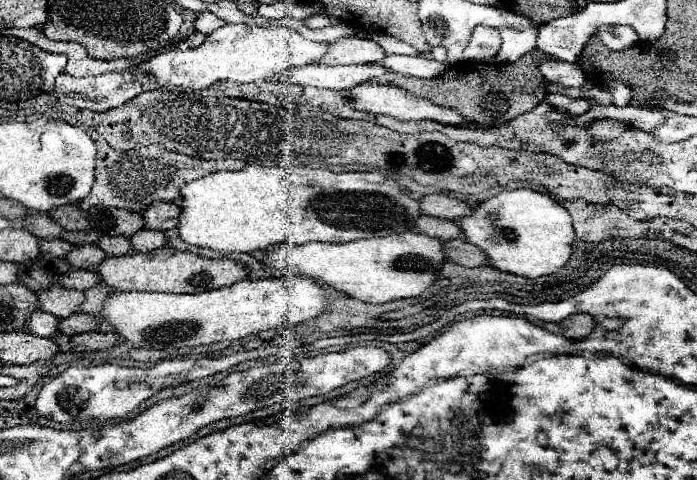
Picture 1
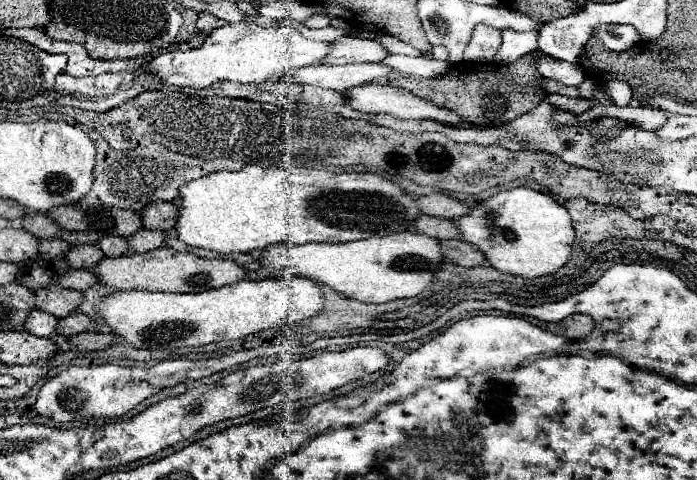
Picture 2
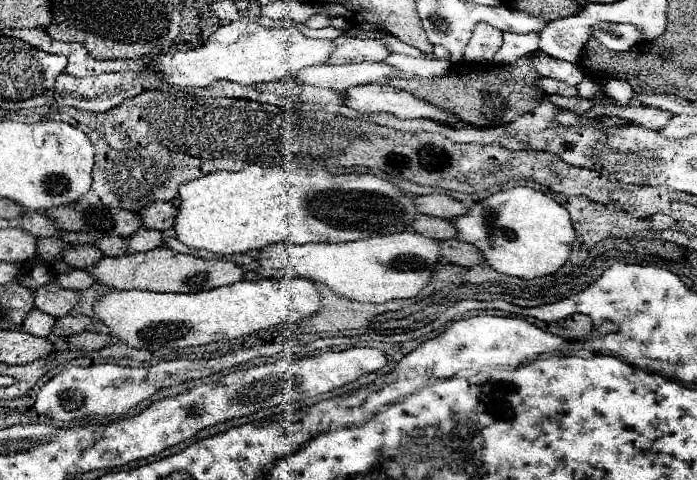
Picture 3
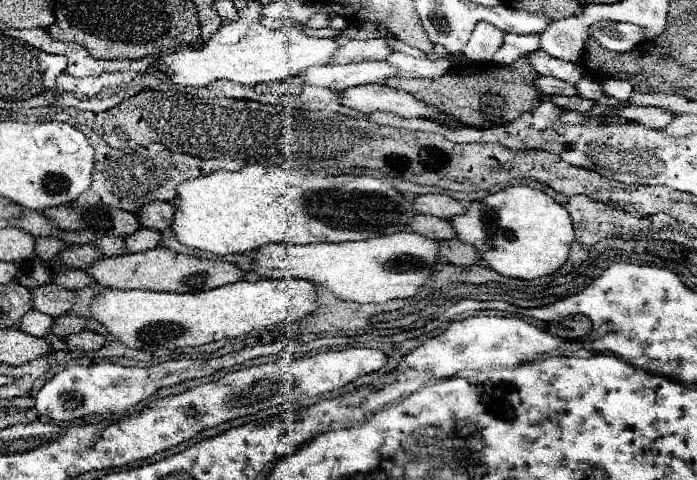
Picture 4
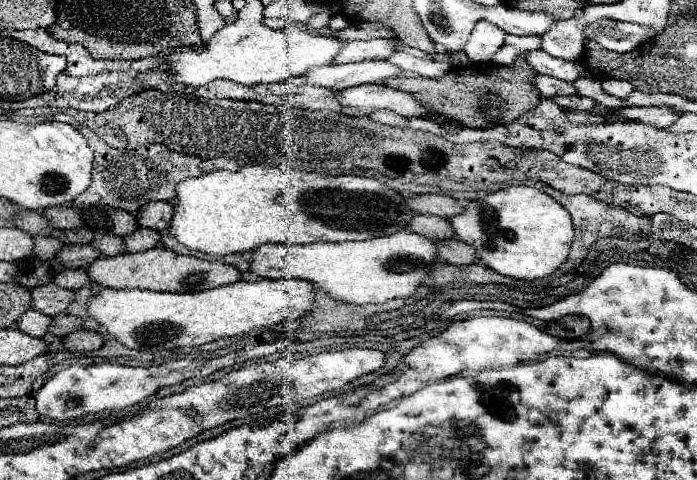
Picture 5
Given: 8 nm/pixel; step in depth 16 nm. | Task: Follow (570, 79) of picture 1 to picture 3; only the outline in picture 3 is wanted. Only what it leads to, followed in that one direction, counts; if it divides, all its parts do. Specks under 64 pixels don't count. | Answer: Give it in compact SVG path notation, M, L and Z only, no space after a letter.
M538 52L532 56L532 64L534 68L546 76L546 78L554 78L554 80L560 80L568 86L578 86L584 78L584 72L580 70L578 64L572 64L572 62L564 62L564 60L556 60L544 52Z

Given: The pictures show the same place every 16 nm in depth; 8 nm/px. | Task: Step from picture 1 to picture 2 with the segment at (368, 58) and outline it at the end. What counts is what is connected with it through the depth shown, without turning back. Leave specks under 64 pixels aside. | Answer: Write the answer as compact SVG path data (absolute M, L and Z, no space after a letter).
M340 38L324 58L324 64L358 64L358 62L382 62L386 50L376 40L368 38Z

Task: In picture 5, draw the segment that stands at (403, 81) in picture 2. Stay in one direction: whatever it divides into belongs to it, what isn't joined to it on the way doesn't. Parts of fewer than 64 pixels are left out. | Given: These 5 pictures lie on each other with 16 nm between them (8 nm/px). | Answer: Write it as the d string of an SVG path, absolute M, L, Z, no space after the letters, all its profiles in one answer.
M518 58L510 66L476 62L468 66L452 66L442 78L388 78L386 86L412 94L416 100L424 102L424 106L434 108L462 126L492 128L508 124L540 104L540 92L532 84L534 76L534 68L524 58Z

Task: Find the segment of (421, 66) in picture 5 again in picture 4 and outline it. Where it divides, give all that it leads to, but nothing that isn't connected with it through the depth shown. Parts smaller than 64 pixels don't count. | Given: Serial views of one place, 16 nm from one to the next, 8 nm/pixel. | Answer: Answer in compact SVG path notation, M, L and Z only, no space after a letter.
M390 54L386 58L388 64L394 64L400 72L408 76L418 76L422 78L438 78L446 74L446 60L432 60L432 58L414 58L408 54Z

